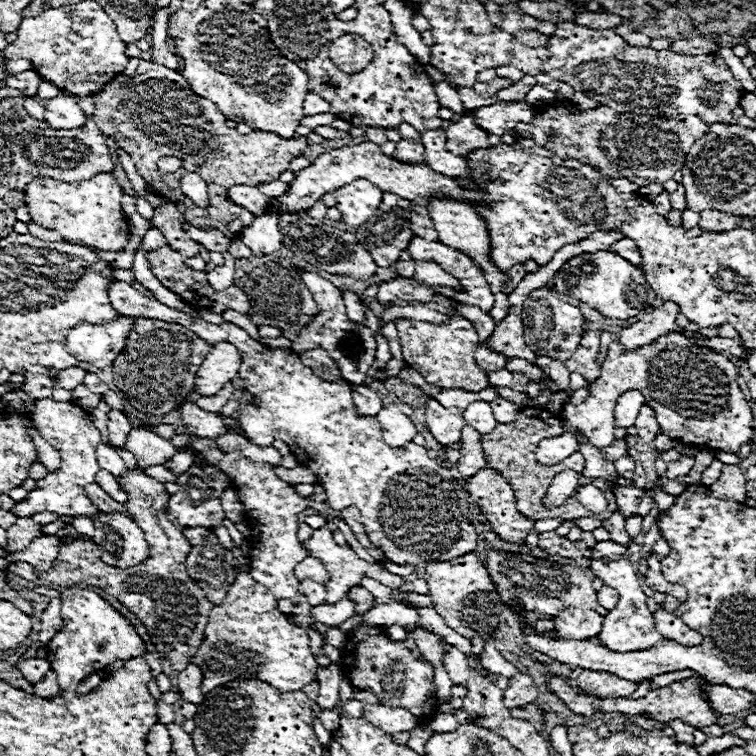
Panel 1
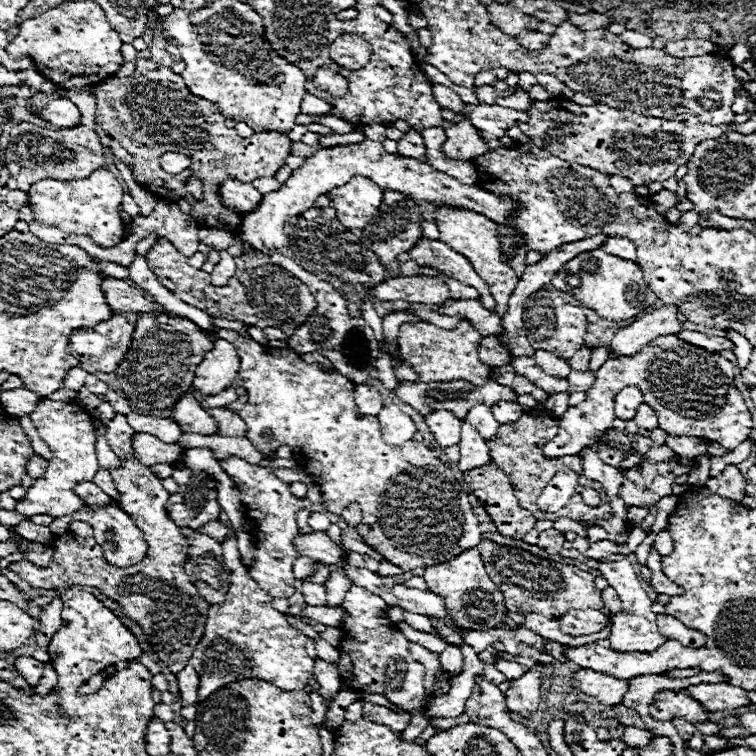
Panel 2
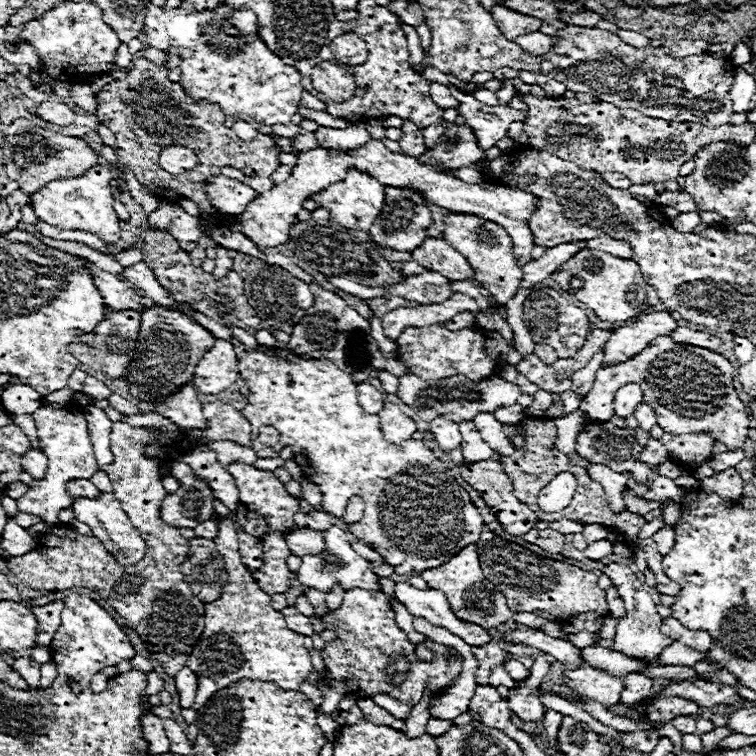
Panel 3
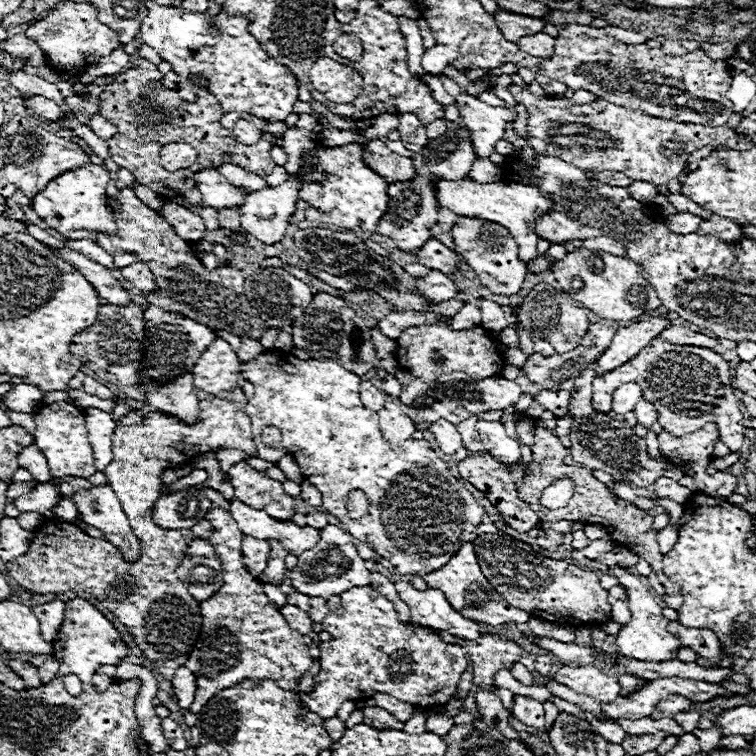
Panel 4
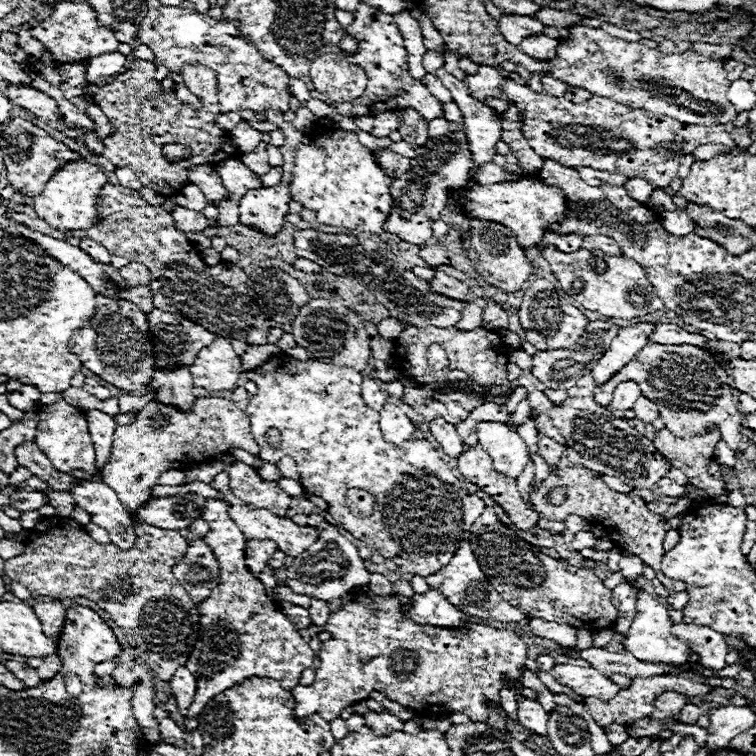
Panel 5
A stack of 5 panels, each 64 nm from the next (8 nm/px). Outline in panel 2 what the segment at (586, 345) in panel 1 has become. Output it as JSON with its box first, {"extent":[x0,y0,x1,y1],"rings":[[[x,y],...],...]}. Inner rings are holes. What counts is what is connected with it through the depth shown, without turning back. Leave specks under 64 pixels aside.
{"extent":[568,346,594,370],"rings":[[[584,346],[580,352],[576,352],[576,356],[572,356],[572,360],[568,360],[568,364],[570,364],[570,368],[572,370],[590,370],[590,356],[592,356],[592,350],[594,348],[588,348],[588,346]]]}

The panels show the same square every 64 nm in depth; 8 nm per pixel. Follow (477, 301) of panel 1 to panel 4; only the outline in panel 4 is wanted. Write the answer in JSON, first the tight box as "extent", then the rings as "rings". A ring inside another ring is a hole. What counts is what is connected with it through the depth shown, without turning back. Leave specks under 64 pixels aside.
{"extent":[417,237,460,274],"rings":[[[433,237],[417,251],[417,258],[420,264],[444,274],[452,274],[460,268],[460,260],[456,262],[456,252]]]}

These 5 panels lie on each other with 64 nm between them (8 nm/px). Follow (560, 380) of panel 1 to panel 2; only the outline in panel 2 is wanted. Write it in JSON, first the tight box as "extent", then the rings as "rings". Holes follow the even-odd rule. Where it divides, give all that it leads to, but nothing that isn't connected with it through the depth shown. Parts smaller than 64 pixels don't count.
{"extent":[534,350,570,378],"rings":[[[536,350],[534,354],[534,360],[536,364],[540,364],[544,368],[544,372],[548,372],[550,376],[558,376],[558,378],[568,378],[570,374],[570,368],[564,360],[560,360],[558,356],[546,352],[546,350]]]}

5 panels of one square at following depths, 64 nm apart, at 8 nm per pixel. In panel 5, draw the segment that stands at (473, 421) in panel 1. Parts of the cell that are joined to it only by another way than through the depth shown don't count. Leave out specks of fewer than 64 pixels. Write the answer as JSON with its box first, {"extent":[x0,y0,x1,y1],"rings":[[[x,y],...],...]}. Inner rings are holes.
{"extent":[478,422,528,478],"rings":[[[480,422],[478,424],[478,442],[480,446],[492,456],[494,460],[494,468],[498,472],[504,472],[506,476],[512,476],[512,478],[518,478],[520,472],[524,470],[524,466],[528,464],[528,448],[526,444],[522,442],[522,438],[518,436],[516,430],[510,430],[506,424],[502,422]]]}

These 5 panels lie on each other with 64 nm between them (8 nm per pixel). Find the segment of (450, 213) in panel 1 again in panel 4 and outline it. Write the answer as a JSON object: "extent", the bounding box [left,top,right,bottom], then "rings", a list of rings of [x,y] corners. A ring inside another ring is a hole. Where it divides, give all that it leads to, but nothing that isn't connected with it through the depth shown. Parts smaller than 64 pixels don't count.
{"extent":[450,216,526,296],"rings":[[[460,216],[450,230],[456,252],[464,256],[466,264],[476,272],[482,286],[486,286],[492,294],[512,296],[520,290],[526,278],[526,264],[518,260],[518,246],[508,230],[500,224],[480,220],[480,218],[464,218]]]}

